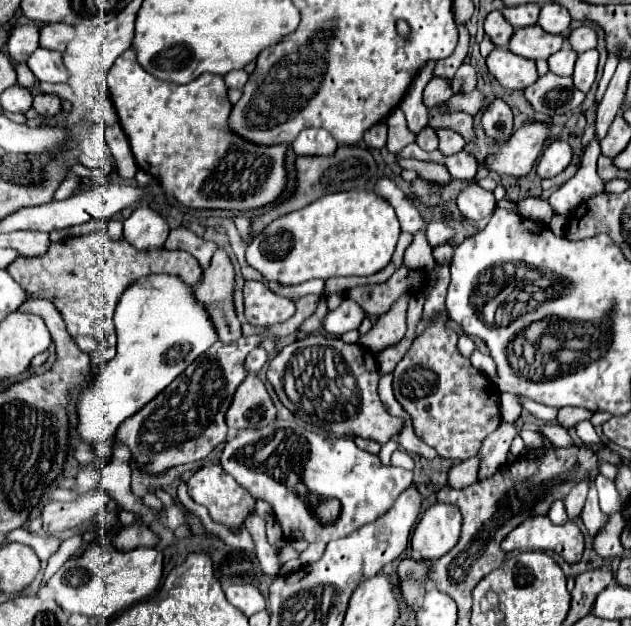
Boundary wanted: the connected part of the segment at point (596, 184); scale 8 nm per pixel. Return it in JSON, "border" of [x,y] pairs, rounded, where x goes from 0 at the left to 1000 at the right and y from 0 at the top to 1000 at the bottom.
{"border":[[[940,222],[924,248],[921,267],[911,276],[911,283],[905,283],[899,292],[892,292],[883,305],[873,308],[873,315],[867,318],[873,324],[873,331],[886,340],[902,347],[921,324],[933,321],[937,315],[956,308],[959,302],[959,289],[946,280],[946,251],[949,251],[952,238],[949,228]]]}

